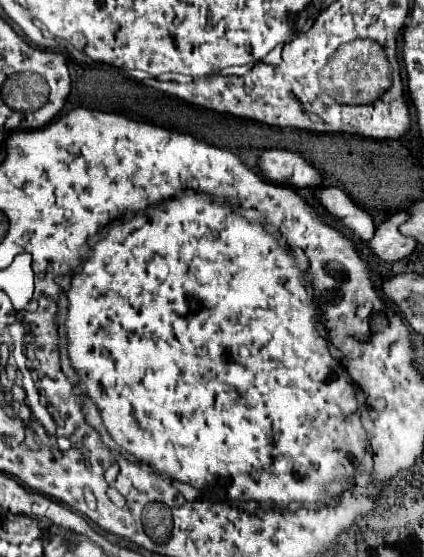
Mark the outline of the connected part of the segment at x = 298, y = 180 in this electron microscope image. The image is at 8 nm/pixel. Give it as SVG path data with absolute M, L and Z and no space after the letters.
M284 149L264 151L258 159L258 169L264 179L290 187L320 187L322 175L300 155Z

